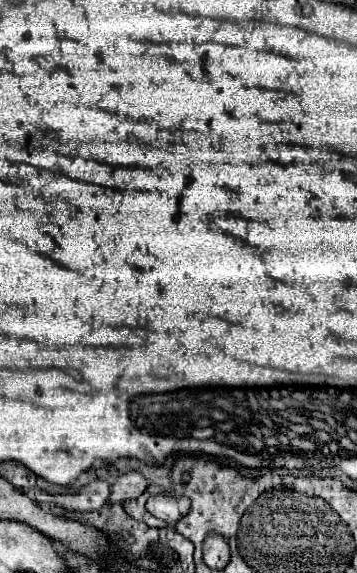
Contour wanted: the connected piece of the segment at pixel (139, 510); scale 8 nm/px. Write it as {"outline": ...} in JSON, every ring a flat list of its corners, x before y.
{"outline":[[153,486,153,488,149,488,145,494,141,494,137,500,125,500,125,502,123,502,123,508,125,508,125,512,127,512,131,518,141,520,141,522,145,522,145,524,149,524,149,526,159,528,159,526,165,526,165,524,163,524,161,520,153,518,153,516,145,510,145,500,153,494,153,490,155,490,155,492,163,492,163,488]]}

